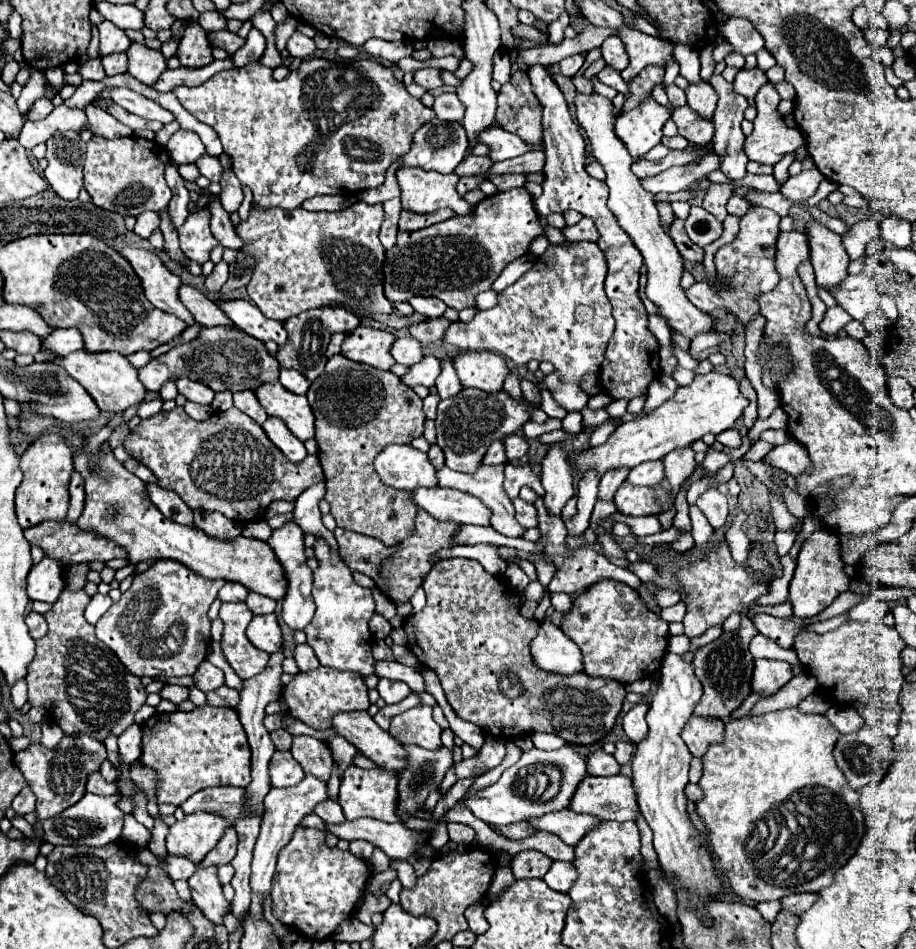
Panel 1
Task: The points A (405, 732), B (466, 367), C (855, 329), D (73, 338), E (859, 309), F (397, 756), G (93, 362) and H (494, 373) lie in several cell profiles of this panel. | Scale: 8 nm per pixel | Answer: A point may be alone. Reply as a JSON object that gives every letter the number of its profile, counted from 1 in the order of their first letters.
{"A":1,"B":2,"C":3,"D":4,"E":5,"F":6,"G":7,"H":2}

